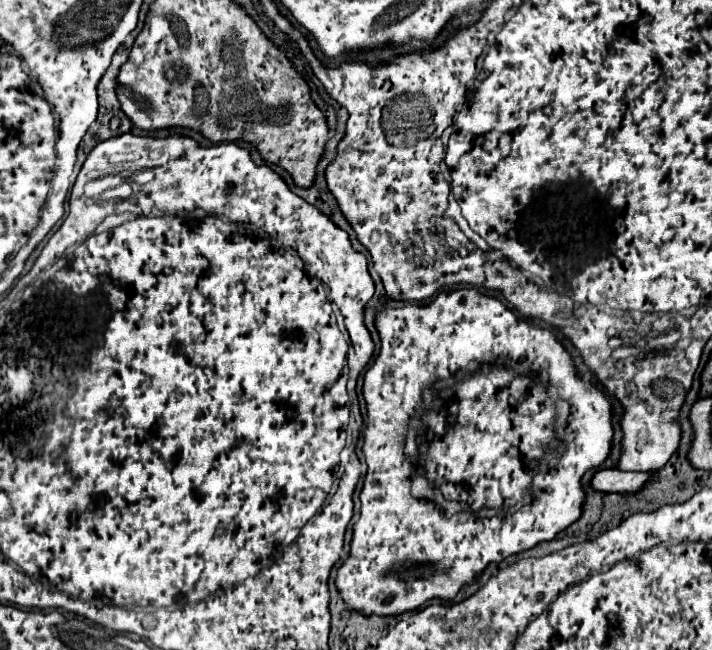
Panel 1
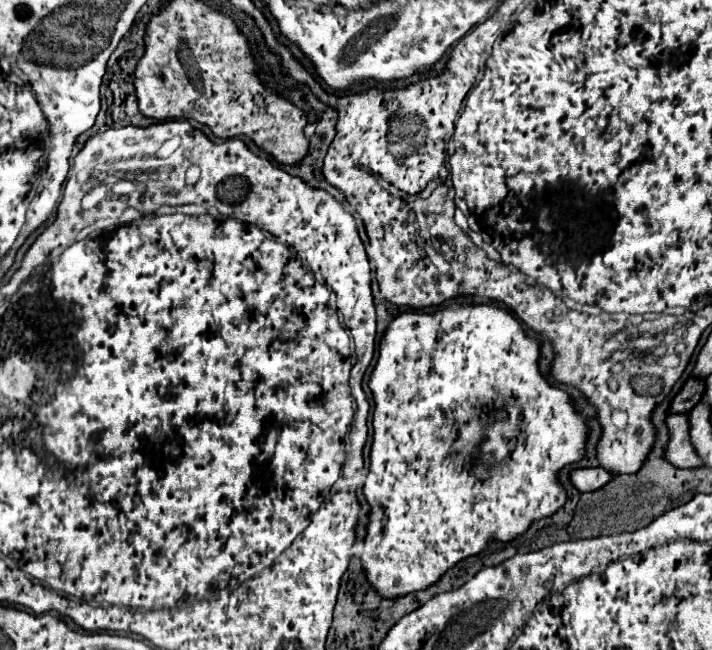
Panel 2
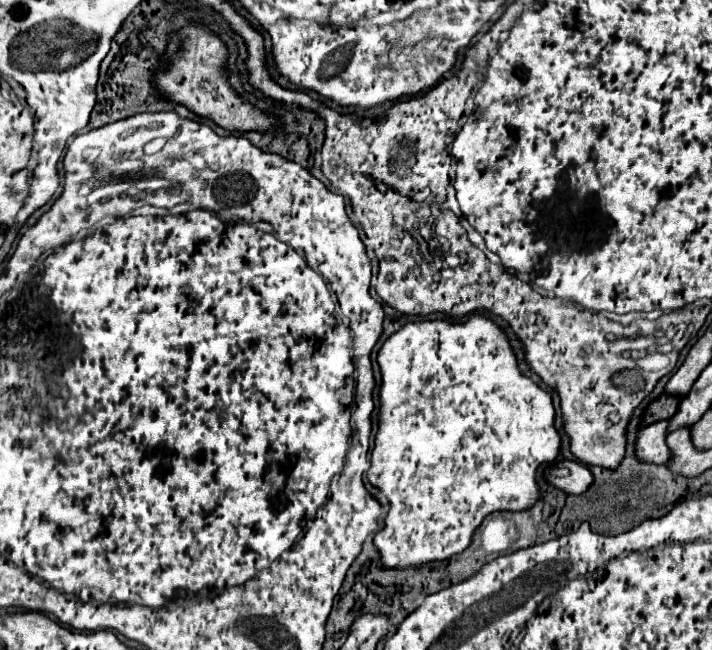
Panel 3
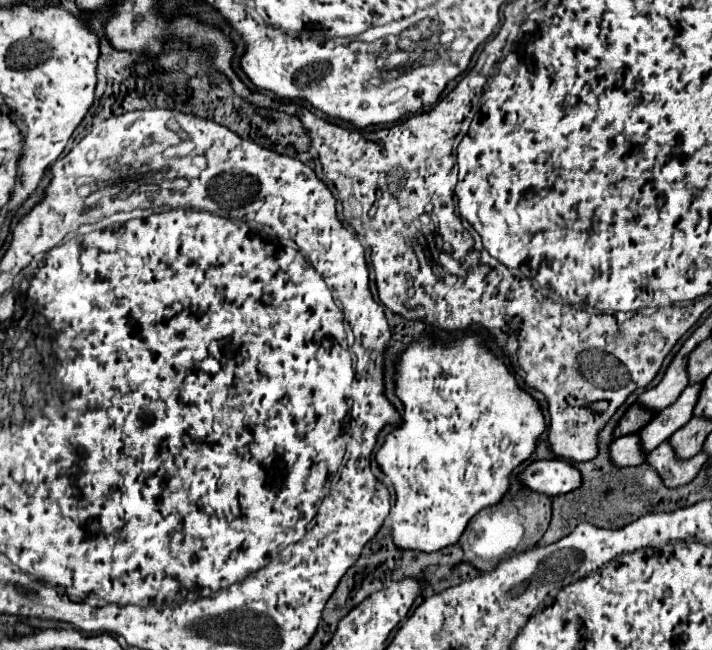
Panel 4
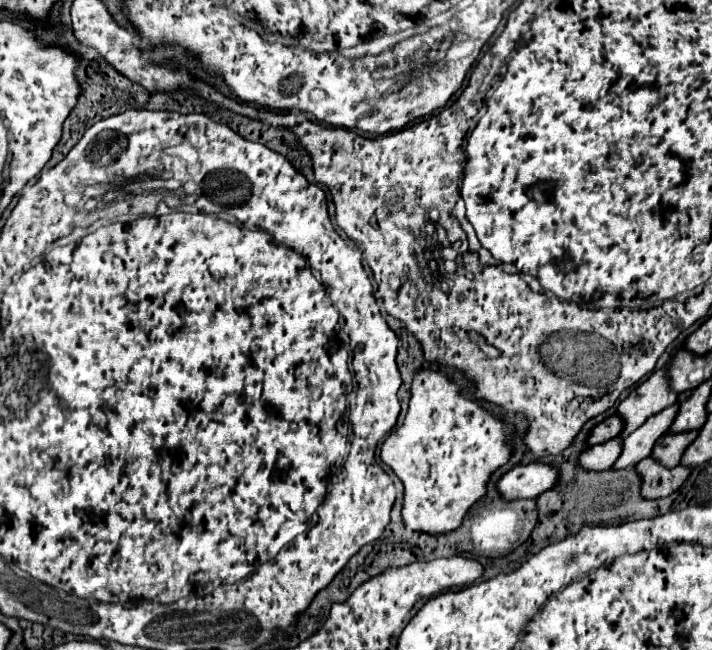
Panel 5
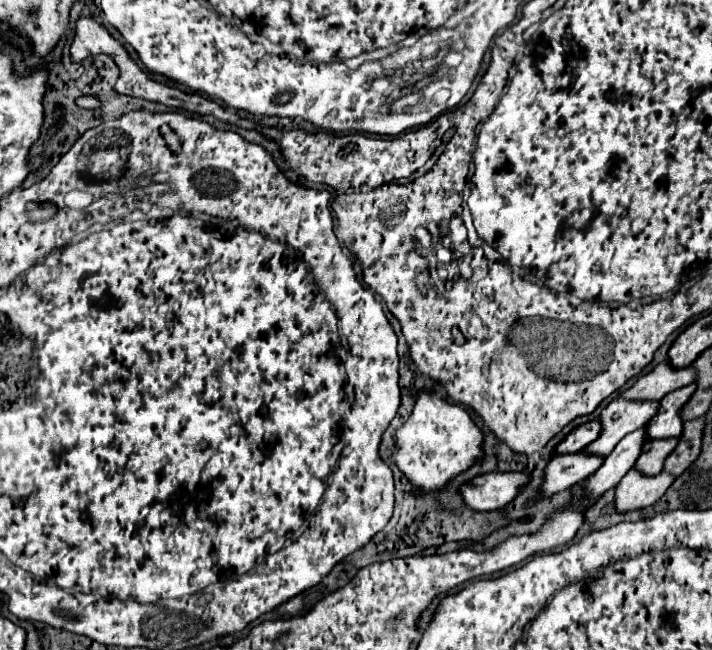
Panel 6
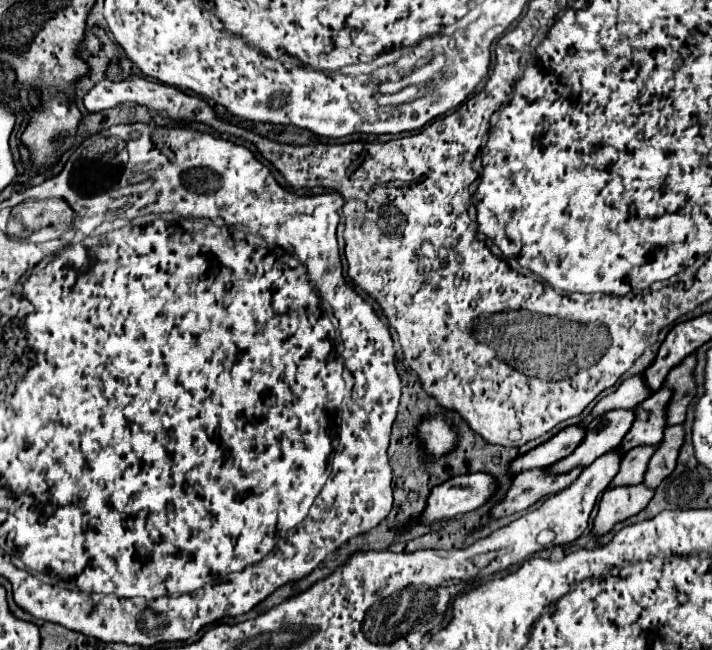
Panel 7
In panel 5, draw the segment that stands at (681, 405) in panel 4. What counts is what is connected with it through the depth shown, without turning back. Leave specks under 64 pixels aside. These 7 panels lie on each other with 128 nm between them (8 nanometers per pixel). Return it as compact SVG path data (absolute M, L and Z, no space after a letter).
M670 406L662 412L658 412L656 416L648 418L640 428L636 428L622 446L622 452L618 456L618 460L614 462L614 470L622 470L622 468L632 468L636 466L642 458L650 456L652 446L656 444L656 440L668 430L668 424L672 424L672 416L676 416L676 408Z

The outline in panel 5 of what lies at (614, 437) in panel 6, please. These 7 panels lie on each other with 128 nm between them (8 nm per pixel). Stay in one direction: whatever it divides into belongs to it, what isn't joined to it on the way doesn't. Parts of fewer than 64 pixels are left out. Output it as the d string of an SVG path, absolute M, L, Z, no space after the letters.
M666 368L656 370L648 380L632 388L632 392L618 404L618 414L624 420L624 428L618 434L618 440L624 440L634 428L644 424L656 412L672 406L676 402L676 392L668 388Z

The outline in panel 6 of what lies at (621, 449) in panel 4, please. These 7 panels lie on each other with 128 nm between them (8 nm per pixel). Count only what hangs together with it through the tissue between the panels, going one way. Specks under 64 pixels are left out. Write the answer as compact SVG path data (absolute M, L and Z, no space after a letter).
M584 452L554 456L544 468L544 478L542 478L542 484L534 498L538 500L538 498L552 496L556 492L568 490L570 486L582 482L586 476L596 472L596 468L600 468L602 460L604 458L600 458L600 456L590 456Z

